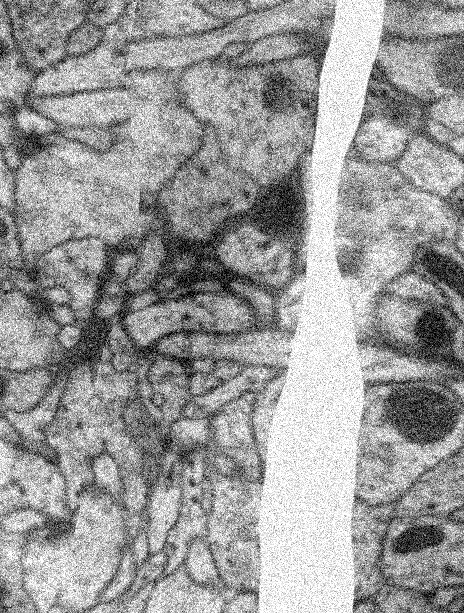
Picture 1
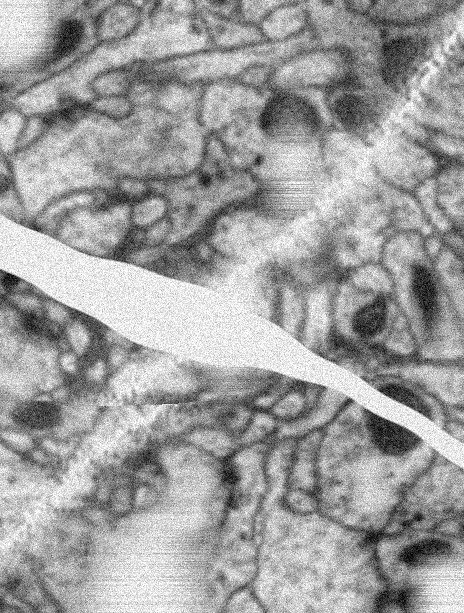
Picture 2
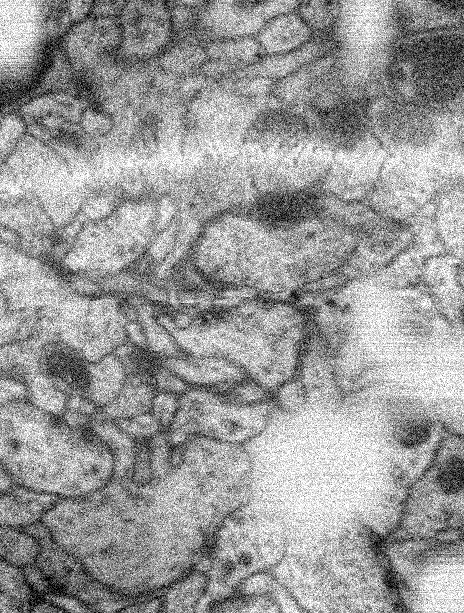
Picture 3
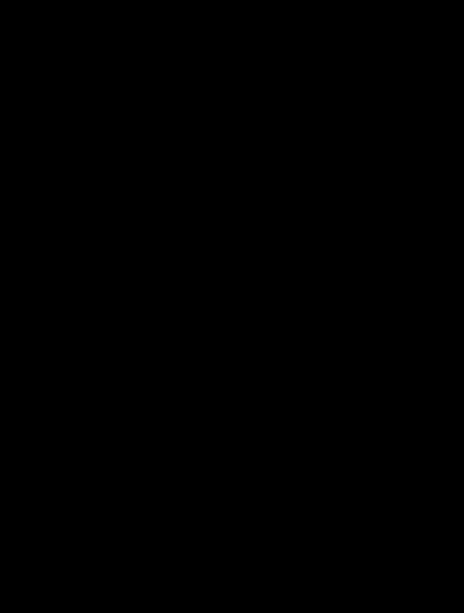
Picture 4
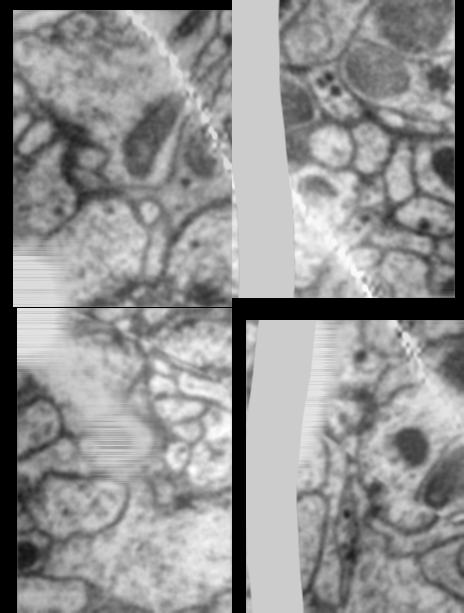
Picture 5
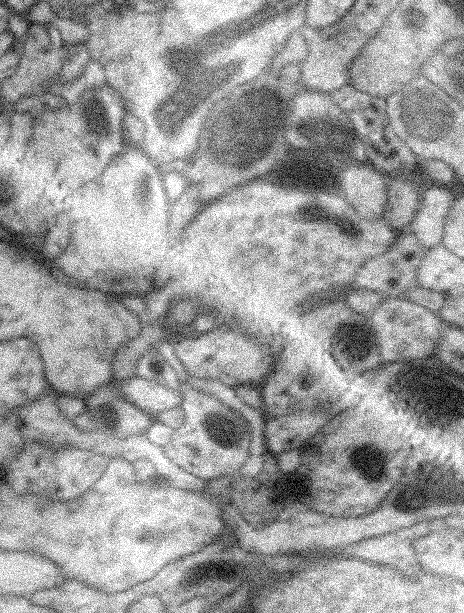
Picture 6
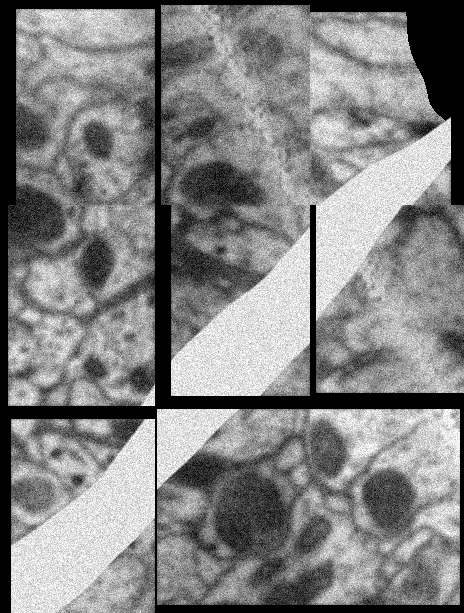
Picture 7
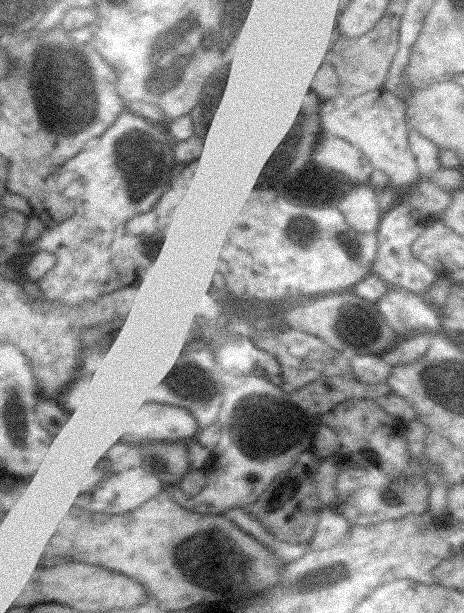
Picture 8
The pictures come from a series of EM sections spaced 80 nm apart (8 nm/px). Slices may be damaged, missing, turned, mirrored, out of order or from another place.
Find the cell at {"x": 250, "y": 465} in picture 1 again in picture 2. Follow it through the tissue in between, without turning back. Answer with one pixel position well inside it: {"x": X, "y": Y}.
{"x": 302, "y": 478}

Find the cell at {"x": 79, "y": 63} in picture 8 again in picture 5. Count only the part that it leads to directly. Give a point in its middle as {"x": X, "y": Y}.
{"x": 28, "y": 204}

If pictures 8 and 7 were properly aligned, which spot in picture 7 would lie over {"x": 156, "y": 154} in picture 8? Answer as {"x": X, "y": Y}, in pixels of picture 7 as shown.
{"x": 311, "y": 455}

